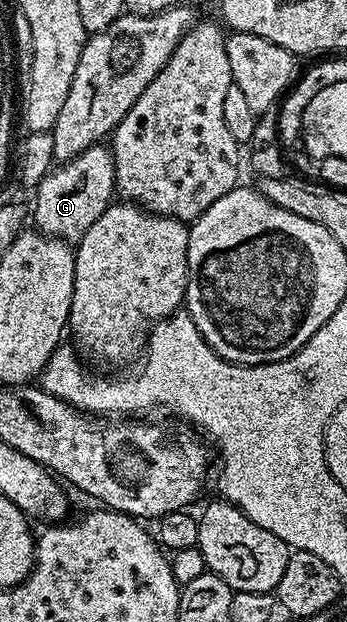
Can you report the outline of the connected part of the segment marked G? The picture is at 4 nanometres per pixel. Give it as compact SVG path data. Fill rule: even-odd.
M94 144L69 162L51 168L38 183L34 189L33 224L51 238L77 243L113 202L116 186L113 152L103 144Z

